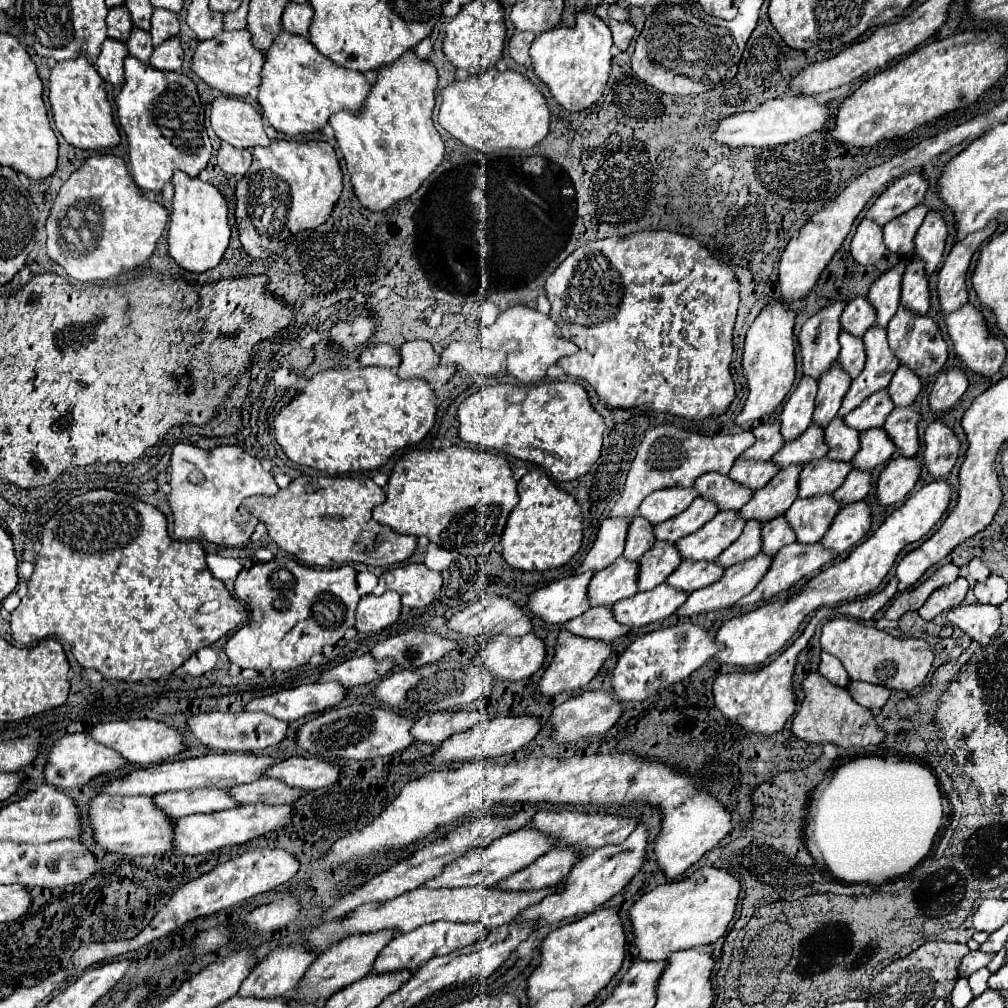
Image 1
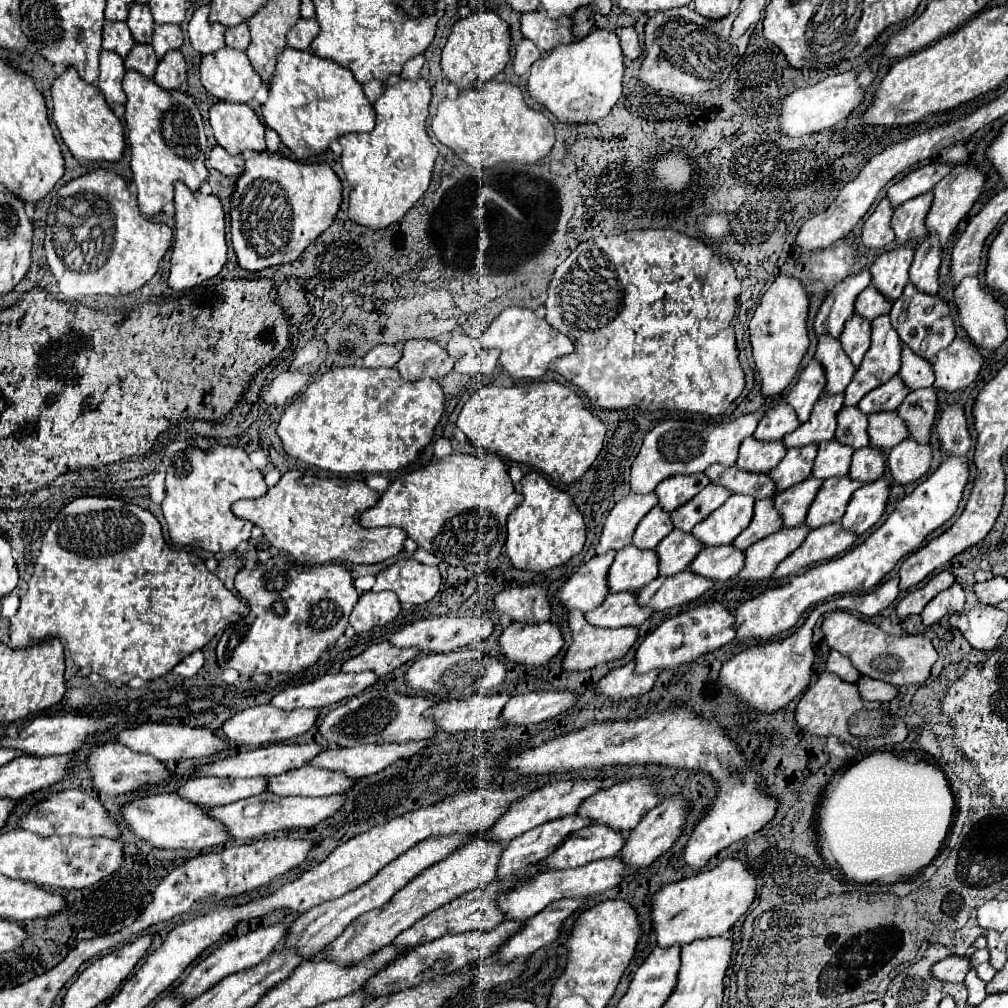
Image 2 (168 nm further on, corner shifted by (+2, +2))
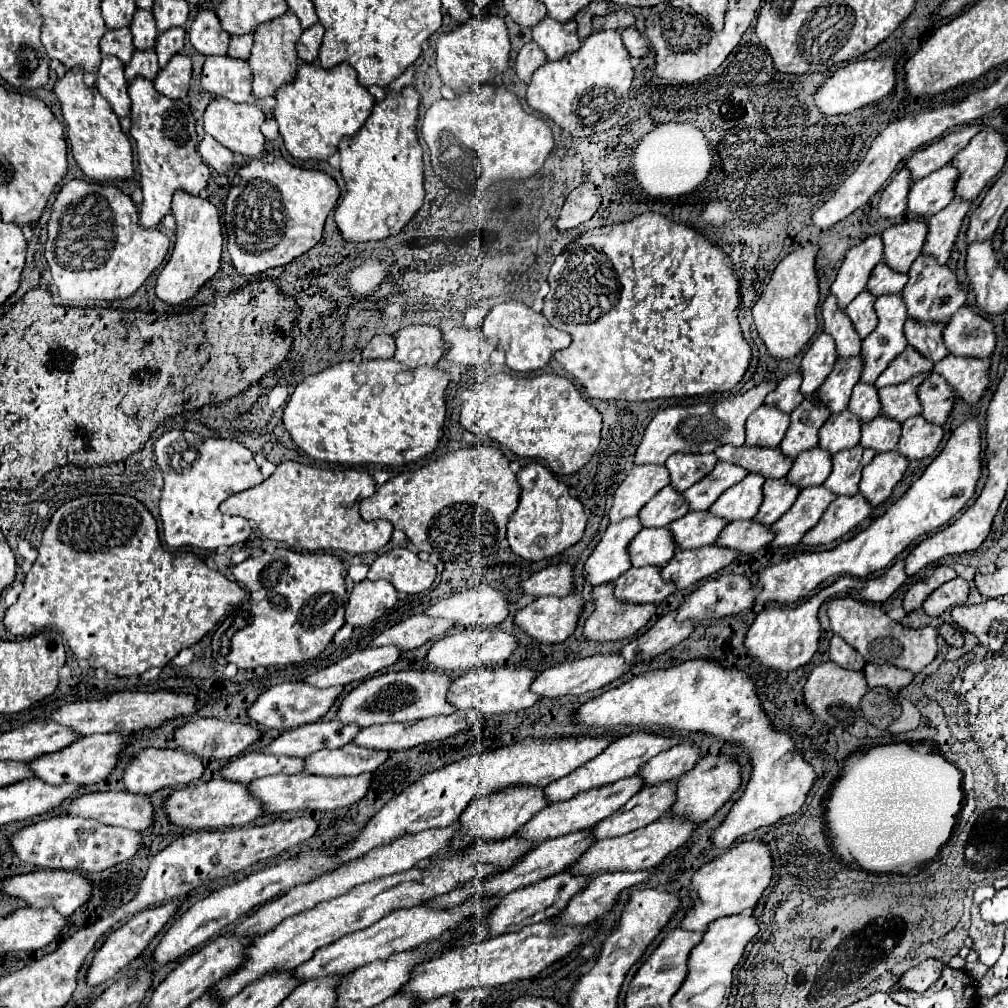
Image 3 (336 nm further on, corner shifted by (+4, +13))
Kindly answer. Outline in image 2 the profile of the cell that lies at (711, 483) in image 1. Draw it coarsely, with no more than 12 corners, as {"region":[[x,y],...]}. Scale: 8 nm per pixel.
{"region":[[712,465],[706,475],[732,493],[756,499],[774,495],[768,473],[754,475],[734,467]]}

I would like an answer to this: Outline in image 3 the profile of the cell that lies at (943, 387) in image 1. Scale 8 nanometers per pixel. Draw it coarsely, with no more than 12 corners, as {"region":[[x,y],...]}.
{"region":[[968,306],[942,332],[950,354],[988,358],[996,346],[992,322]]}

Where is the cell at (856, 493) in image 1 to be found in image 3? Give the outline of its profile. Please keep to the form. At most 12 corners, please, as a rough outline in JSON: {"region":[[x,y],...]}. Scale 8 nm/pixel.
{"region":[[890,418],[862,424],[862,448],[876,454],[896,448],[900,424]]}

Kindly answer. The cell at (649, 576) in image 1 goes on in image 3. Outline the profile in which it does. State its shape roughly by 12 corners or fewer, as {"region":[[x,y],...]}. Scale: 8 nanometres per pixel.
{"region":[[688,512],[668,528],[678,550],[710,546],[728,522]]}

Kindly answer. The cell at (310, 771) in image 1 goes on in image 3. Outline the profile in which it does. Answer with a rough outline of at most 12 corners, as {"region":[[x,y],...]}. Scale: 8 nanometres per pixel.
{"region":[[480,712],[434,716],[360,730],[352,744],[398,752],[444,740],[476,722]]}

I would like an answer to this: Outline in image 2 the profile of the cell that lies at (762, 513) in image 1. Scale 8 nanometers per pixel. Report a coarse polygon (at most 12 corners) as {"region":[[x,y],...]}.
{"region":[[792,447],[770,471],[784,491],[814,467],[818,447]]}

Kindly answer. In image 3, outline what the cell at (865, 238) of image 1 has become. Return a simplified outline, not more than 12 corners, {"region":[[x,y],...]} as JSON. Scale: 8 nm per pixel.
{"region":[[902,168],[884,188],[878,212],[882,218],[904,214],[910,172]]}

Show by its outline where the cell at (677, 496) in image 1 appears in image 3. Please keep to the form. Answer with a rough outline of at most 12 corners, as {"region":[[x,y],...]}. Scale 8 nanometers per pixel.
{"region":[[672,454],[666,460],[672,488],[684,492],[704,478],[714,454]]}

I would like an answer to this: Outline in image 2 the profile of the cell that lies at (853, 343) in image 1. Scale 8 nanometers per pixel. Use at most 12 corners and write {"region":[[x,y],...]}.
{"region":[[852,315],[840,341],[858,367],[870,347],[870,321]]}

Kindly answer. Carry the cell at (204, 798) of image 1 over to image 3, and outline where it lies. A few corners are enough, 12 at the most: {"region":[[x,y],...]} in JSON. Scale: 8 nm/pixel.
{"region":[[250,752],[216,776],[250,784],[272,774],[298,774],[302,758]]}

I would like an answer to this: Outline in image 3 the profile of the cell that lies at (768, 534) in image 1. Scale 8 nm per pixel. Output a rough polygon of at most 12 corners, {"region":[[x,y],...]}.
{"region":[[802,452],[786,482],[798,490],[820,486],[832,470],[830,456]]}

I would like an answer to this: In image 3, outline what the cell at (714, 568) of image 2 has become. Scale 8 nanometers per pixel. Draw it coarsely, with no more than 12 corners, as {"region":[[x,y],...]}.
{"region":[[732,522],[716,546],[754,554],[770,540],[768,526]]}

